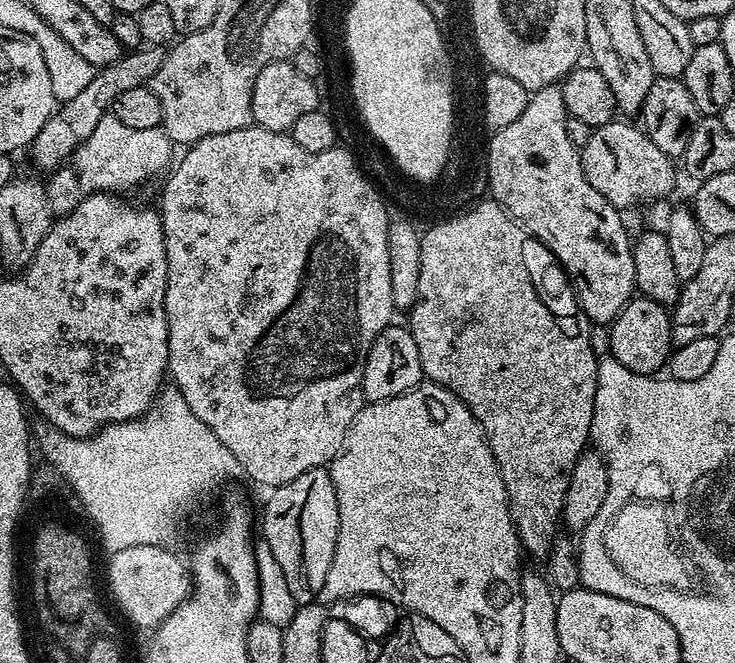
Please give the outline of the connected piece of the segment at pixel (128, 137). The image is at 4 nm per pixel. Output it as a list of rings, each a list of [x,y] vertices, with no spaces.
[[[105,115],[90,134],[90,138],[76,149],[72,159],[79,175],[81,193],[102,194],[118,190],[116,188],[120,186],[140,184],[147,176],[169,167],[168,159],[172,156],[172,148],[174,149],[173,141],[169,140],[163,127],[134,130],[124,126],[114,115]]]

